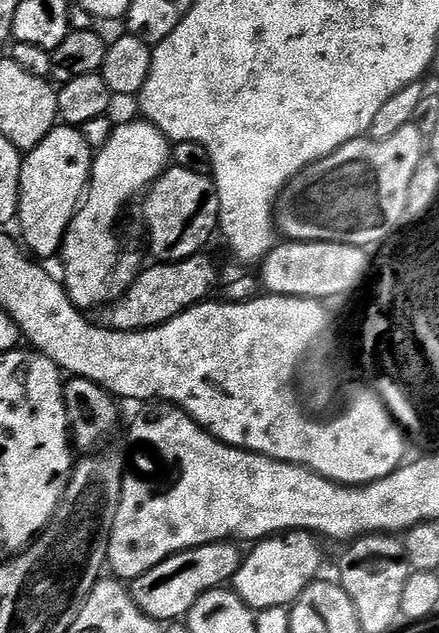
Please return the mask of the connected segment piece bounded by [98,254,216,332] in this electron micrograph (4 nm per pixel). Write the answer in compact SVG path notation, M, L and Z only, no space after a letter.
M201 254L191 256L189 260L179 260L176 264L156 262L151 265L153 268L145 267L118 299L99 309L99 323L115 332L138 332L141 328L156 328L170 322L188 308L207 301L216 284L216 268L206 257Z

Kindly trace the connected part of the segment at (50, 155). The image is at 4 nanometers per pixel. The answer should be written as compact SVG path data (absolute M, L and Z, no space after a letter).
M57 126L38 142L38 146L27 149L20 161L20 201L16 220L20 224L23 247L37 261L48 262L64 247L64 235L76 210L85 199L88 179L92 173L94 150L76 126Z

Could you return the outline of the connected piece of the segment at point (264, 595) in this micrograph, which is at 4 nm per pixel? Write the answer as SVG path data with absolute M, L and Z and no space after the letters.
M299 530L259 541L253 547L256 549L241 559L240 568L236 571L234 591L253 610L292 606L309 584L317 579L316 571L320 568L319 542L321 543L313 533Z

